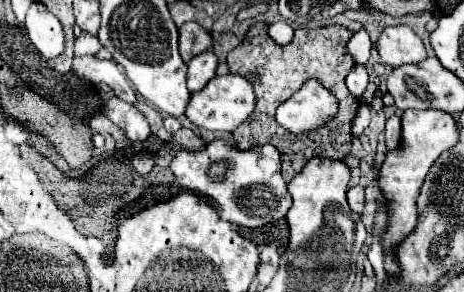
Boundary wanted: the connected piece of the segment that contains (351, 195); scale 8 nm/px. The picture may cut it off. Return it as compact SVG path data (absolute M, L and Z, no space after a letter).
M356 185L356 187L350 187L350 189L348 189L348 203L350 203L350 209L352 209L354 213L362 215L364 205L366 205L364 187L362 187L362 185Z

